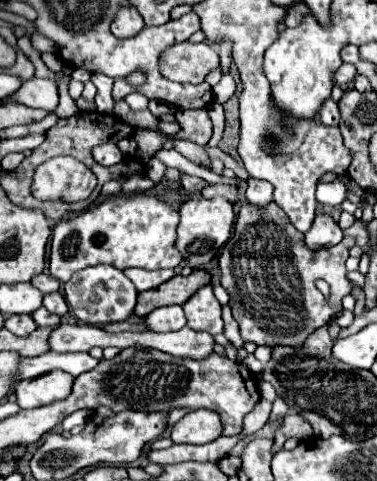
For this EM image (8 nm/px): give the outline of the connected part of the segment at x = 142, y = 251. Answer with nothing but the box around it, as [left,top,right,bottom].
[48,197,182,283]

